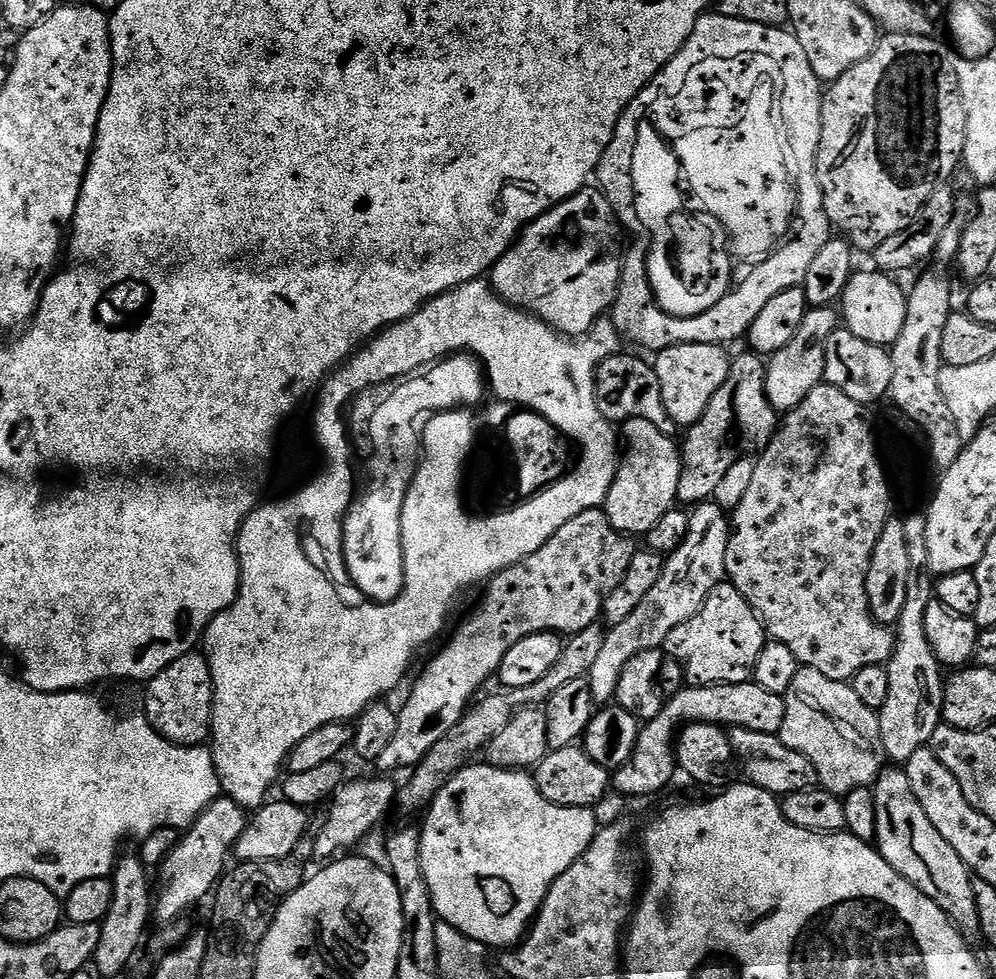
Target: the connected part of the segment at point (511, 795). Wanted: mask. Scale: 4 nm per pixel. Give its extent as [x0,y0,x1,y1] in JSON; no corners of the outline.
[420,762,597,950]

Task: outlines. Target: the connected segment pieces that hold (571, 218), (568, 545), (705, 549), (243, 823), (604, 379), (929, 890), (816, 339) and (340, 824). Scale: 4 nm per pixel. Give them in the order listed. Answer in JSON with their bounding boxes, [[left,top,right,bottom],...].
[[490,187,622,338],[374,508,634,774],[586,502,730,702],[154,794,249,922],[594,355,678,434],[874,766,980,938],[764,307,838,414],[316,775,398,862]]

